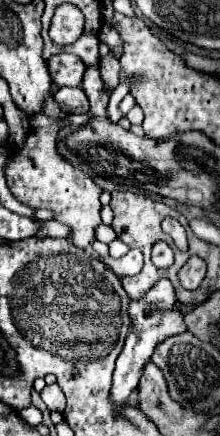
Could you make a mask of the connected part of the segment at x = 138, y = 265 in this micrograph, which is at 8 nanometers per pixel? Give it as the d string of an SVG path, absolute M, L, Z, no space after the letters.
M131 249L125 257L114 259L111 257L98 257L109 266L119 277L127 277L127 275L137 275L143 269L143 253L137 249Z

